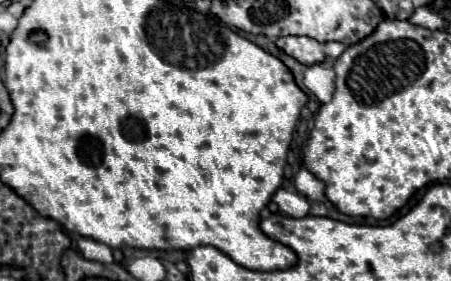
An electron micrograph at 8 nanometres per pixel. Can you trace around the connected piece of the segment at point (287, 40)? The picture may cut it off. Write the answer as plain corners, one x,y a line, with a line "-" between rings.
284,36
284,38
276,38
276,46
280,50
284,50
288,56
296,58
300,64
306,64
306,66
320,64
320,62
326,60
324,44
320,44
318,40
314,40
310,36

